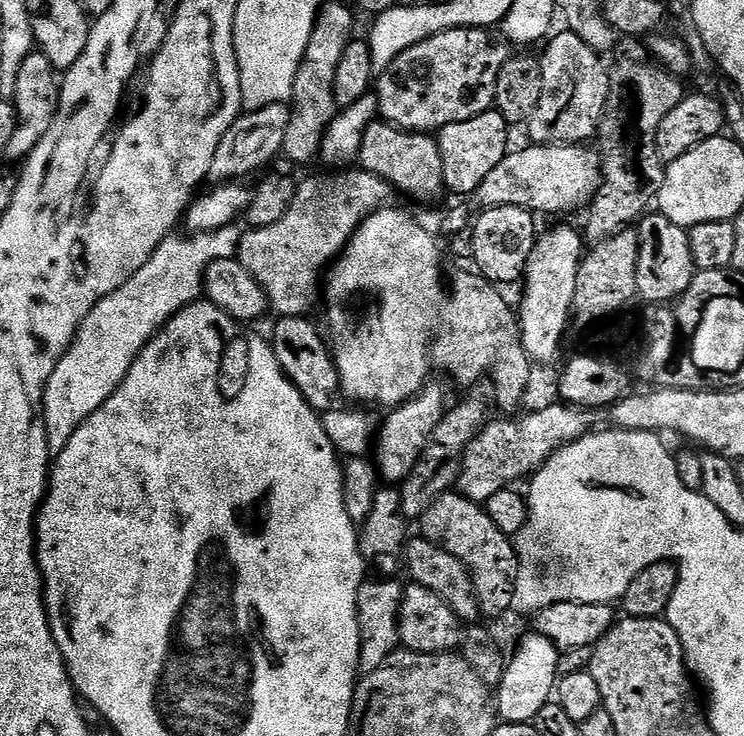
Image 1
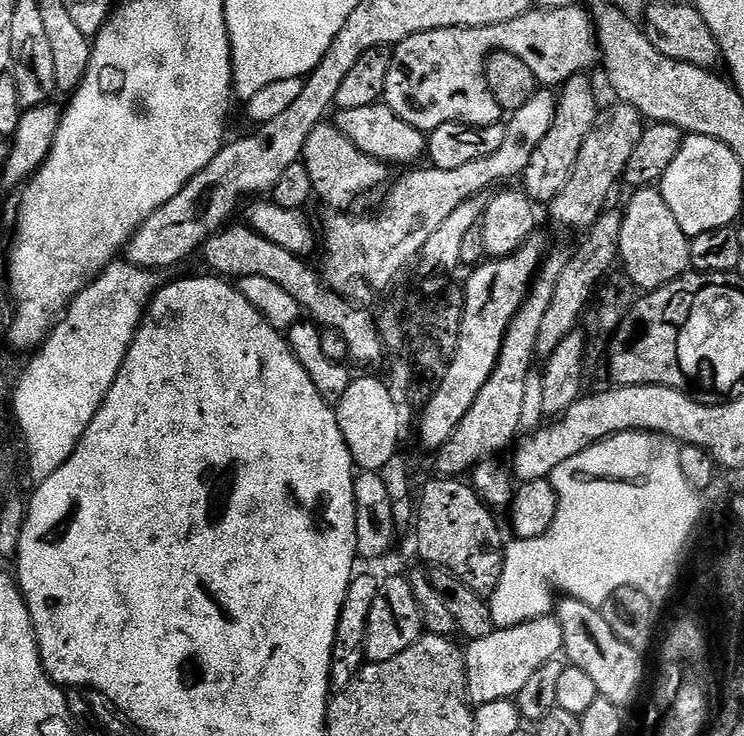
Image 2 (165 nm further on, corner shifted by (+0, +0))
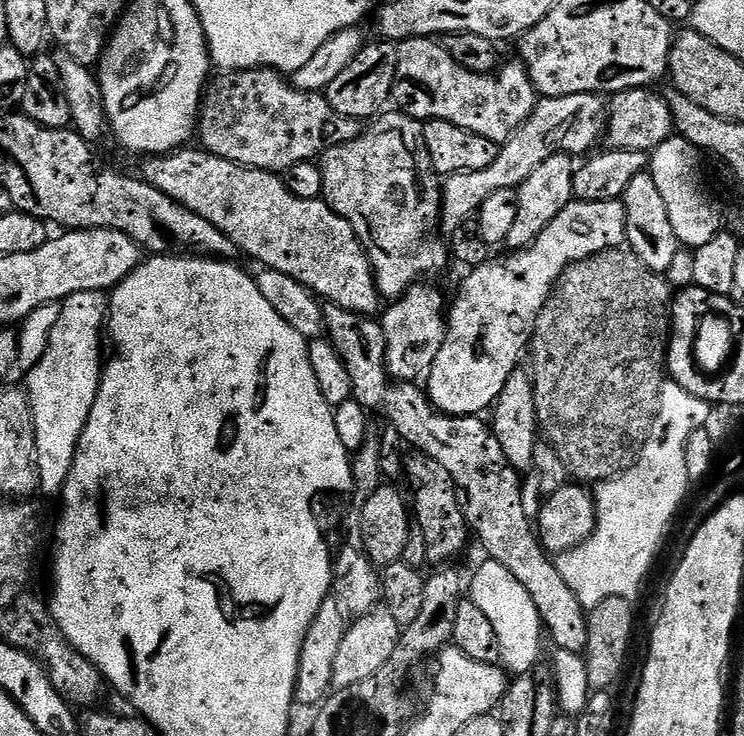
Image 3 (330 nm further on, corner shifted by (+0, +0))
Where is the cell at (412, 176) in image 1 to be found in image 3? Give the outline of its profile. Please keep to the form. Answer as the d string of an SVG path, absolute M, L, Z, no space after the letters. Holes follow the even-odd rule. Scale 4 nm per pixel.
M243 68L217 77L209 83L200 101L198 140L203 151L212 152L218 158L263 172L287 174L290 166L298 166L298 162L316 160L331 148L361 139L361 121L338 114L338 110L330 106L327 95L298 90L274 68Z

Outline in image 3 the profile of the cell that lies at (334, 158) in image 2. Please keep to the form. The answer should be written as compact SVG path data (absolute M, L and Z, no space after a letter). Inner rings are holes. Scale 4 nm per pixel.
M388 110L383 113L384 120L384 148L360 148L360 140L352 140L349 144L340 144L336 148L331 148L329 152L319 157L318 163L322 170L322 182L324 183L323 199L334 209L339 216L346 218L354 230L354 234L360 239L360 245L363 246L368 261L372 263L372 270L376 273L376 288L385 301L395 302L408 291L411 284L417 283L427 272L440 272L447 264L450 264L450 248L447 243L440 240L431 240L428 235L435 228L438 228L438 221L442 216L442 180L437 176L434 170L434 162L430 162L430 150L426 150L426 134L424 133L424 124L421 121L408 116L399 110Z

